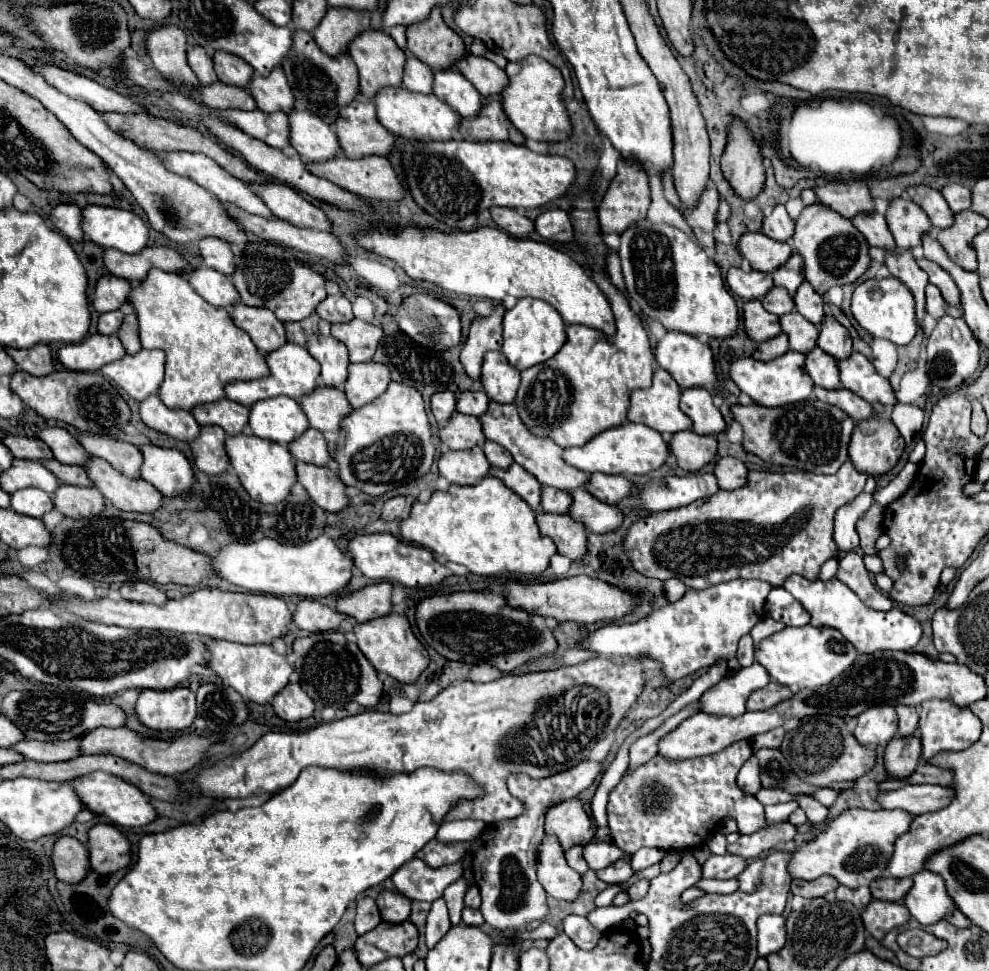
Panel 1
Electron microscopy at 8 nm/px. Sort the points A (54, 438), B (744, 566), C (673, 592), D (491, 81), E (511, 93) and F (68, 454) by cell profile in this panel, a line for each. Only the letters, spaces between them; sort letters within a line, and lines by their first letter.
A F
B
C
D
E

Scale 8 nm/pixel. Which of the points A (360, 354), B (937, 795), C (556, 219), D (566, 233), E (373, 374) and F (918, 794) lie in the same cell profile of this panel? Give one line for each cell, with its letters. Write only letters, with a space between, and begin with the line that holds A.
A
B F
C D
E

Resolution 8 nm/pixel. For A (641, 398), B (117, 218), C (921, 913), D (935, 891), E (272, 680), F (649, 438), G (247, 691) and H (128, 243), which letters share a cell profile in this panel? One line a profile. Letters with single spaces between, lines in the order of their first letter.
A
B H
C D
E G
F

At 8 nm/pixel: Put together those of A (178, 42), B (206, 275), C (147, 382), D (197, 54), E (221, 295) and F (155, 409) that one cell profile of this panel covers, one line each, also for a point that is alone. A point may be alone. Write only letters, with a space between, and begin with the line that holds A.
A
B E
C
D
F

